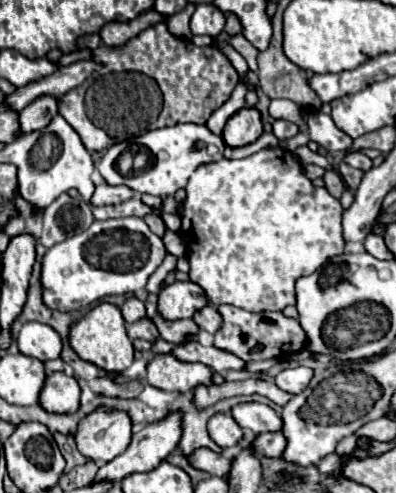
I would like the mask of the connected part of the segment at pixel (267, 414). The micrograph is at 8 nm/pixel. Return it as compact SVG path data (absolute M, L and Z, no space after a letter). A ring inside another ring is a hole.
M238 404L232 408L232 418L248 434L282 430L282 418L266 404Z

